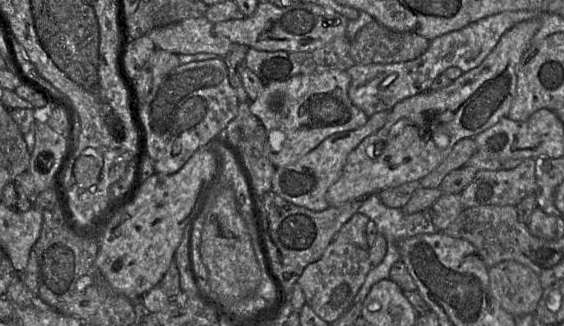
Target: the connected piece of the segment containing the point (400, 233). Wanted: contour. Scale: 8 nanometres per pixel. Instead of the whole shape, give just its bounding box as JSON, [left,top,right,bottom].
[354,193,438,301]

